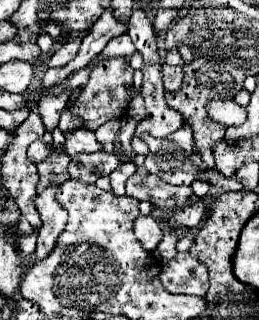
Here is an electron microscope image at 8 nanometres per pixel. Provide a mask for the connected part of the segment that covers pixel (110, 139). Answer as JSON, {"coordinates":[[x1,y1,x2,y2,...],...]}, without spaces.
{"coordinates":[[112,119,112,121,104,123,100,129,96,129,96,137,104,145,104,151,108,151,108,153,114,151,118,129,120,129,120,119]]}

